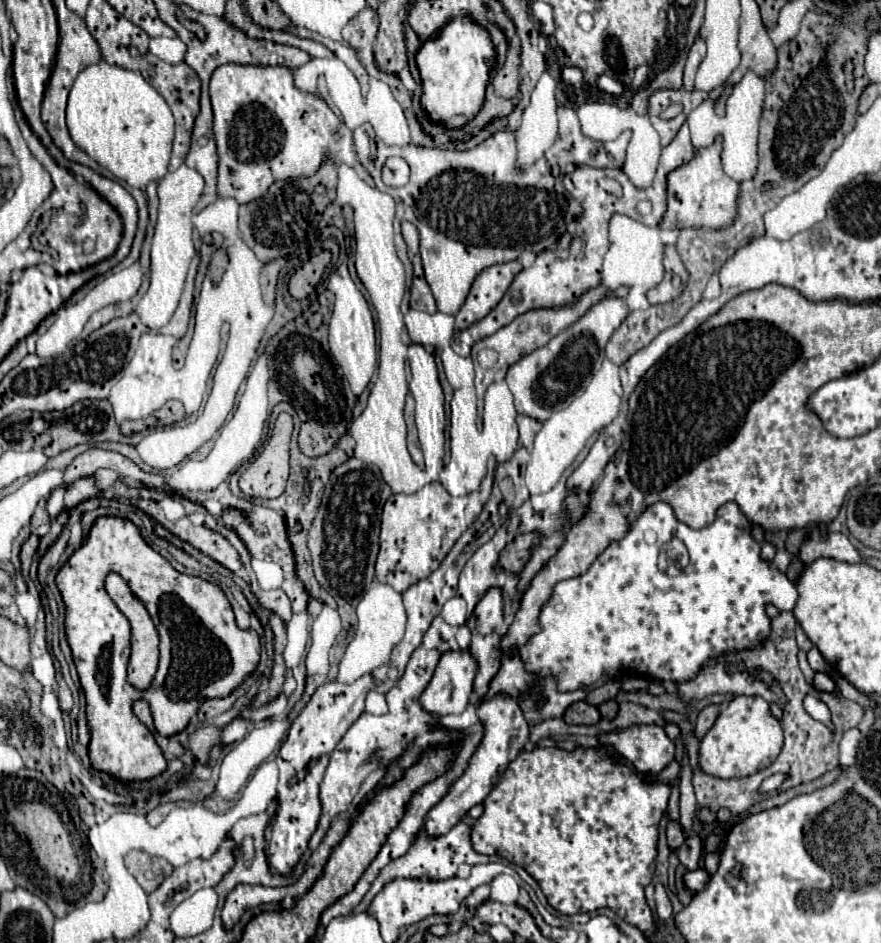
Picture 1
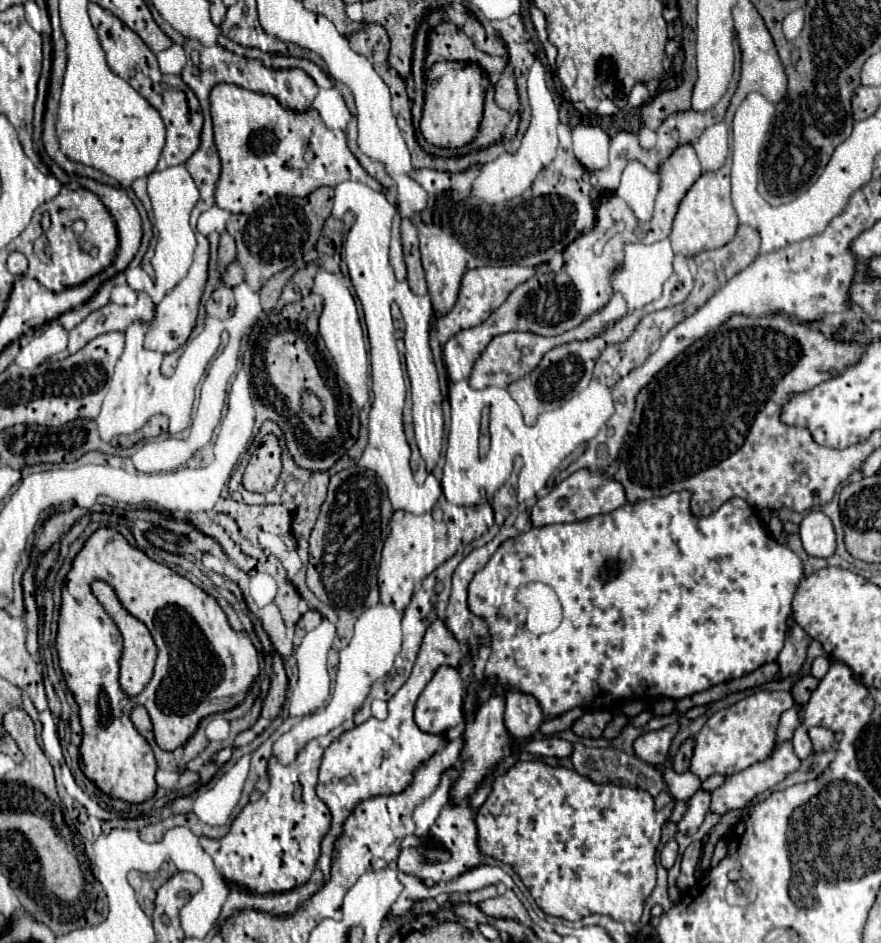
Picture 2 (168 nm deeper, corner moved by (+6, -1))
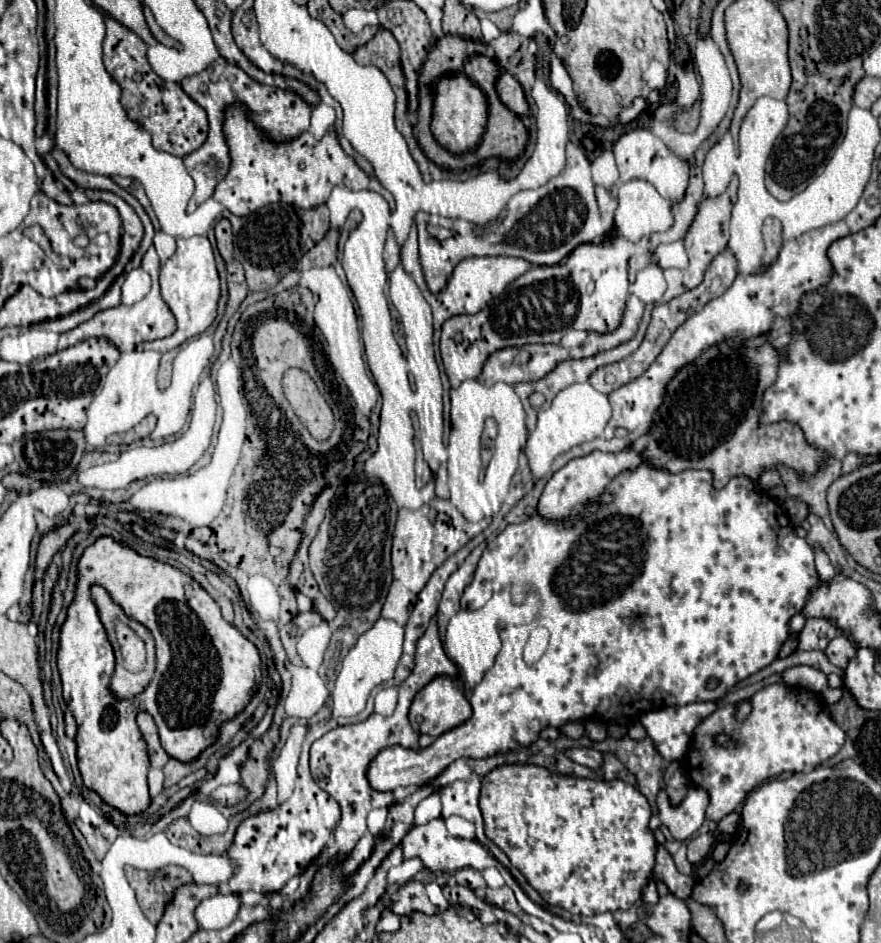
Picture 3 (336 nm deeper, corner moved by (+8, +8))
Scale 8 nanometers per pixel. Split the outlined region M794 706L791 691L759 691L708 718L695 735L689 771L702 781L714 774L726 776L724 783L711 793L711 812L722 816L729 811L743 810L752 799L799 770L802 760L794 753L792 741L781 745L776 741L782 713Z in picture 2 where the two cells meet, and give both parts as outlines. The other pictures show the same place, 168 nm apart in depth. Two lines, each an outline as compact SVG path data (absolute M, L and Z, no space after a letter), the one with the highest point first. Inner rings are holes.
M759 691L729 707L719 709L695 735L689 771L702 781L711 775L733 775L761 763L777 744L777 728L784 711L796 706L791 691Z
M784 741L781 745L775 744L772 753L768 755L766 760L755 763L744 771L726 776L724 783L711 793L710 811L722 816L729 811L743 810L752 799L757 798L761 793L770 790L771 787L785 781L789 775L797 772L801 763L802 760L794 753L792 741Z

